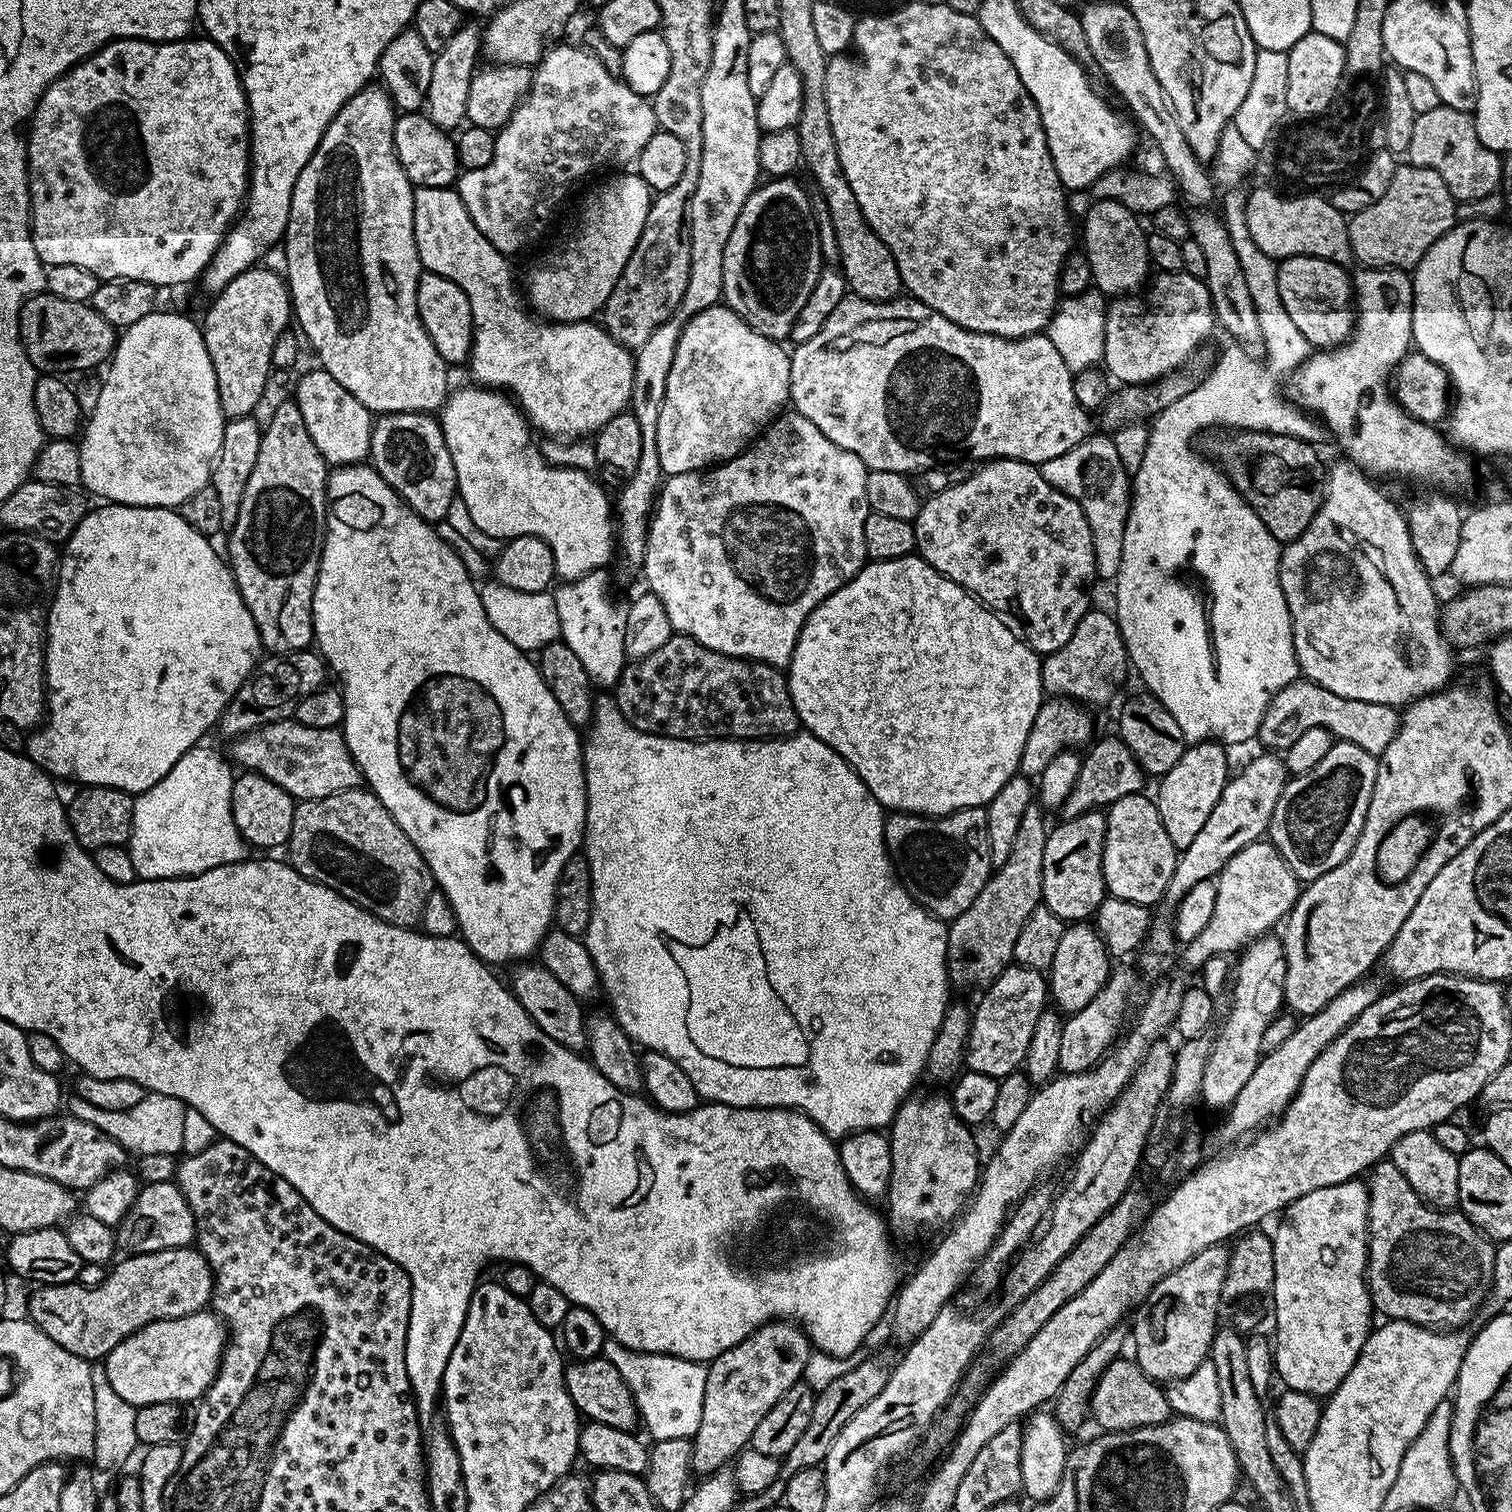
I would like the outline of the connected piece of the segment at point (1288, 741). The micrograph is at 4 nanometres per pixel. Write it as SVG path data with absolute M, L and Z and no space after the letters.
M1297 678L1290 686L1286 686L1282 690L1278 690L1278 694L1274 694L1274 698L1268 703L1268 709L1266 714L1262 718L1262 726L1260 727L1260 734L1258 737L1259 743L1264 743L1263 747L1268 750L1283 750L1289 748L1291 744L1297 740L1301 734L1306 730L1314 730L1314 726L1322 726L1326 730L1330 730L1330 734L1337 741L1345 740L1350 742L1354 746L1362 746L1362 750L1366 750L1370 755L1379 758L1381 754L1386 750L1386 746L1390 746L1390 742L1394 742L1394 734L1400 729L1400 717L1401 713L1397 711L1391 704L1379 704L1378 702L1358 702L1358 698L1346 698L1342 694L1334 694L1330 690L1326 690L1322 686L1318 686L1313 680L1306 680L1303 678Z

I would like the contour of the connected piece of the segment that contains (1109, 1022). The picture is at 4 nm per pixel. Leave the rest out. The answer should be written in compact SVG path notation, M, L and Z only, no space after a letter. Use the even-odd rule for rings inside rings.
M1113 971L1108 981L1098 990L1098 994L1082 1010L1071 1013L1064 1021L1062 1030L1062 1054L1059 1071L1086 1072L1099 1064L1102 1057L1113 1047L1117 1039L1116 1031L1124 1020L1128 1008L1128 991L1132 988L1132 976L1128 972ZM1116 1036L1116 1037L1115 1037ZM1113 1039L1113 1040L1112 1040Z

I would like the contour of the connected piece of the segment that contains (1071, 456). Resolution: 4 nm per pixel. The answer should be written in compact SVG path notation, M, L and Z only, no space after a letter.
M1093 434L1066 454L1042 464L1039 469L1055 489L1074 498L1082 506L1094 542L1097 577L1115 579L1121 566L1124 525L1128 521L1130 476L1120 462L1113 439Z

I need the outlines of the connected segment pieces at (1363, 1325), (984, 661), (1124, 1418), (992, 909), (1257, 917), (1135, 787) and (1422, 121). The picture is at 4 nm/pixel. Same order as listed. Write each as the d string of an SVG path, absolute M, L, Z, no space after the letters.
M1363 1179L1347 1180L1322 1190L1310 1190L1283 1209L1280 1225L1271 1233L1274 1286L1271 1311L1276 1311L1274 1372L1289 1392L1327 1398L1350 1374L1374 1327L1372 1295L1368 1293L1368 1186Z
M913 554L893 560L874 560L865 563L850 582L846 582L830 598L821 602L806 618L794 646L792 660L788 663L786 675L790 698L796 707L796 719L813 736L826 746L833 748L844 761L862 778L874 798L885 809L893 813L906 812L914 816L949 816L964 808L982 808L988 805L1020 770L1022 746L1030 738L1030 726L1041 704L1046 699L1040 673L1041 657L1030 646L1023 644L996 613L980 603L961 584L955 584L949 576L934 570L919 556Z
M1117 1358L1098 1378L1092 1391L1090 1416L1101 1424L1104 1432L1125 1432L1131 1428L1145 1428L1155 1424L1165 1424L1173 1415L1165 1389L1157 1381L1150 1379L1140 1369L1135 1359Z
M1039 803L1026 806L1010 858L988 877L978 898L970 902L970 910L962 910L962 914L948 924L948 979L955 987L957 984L960 988L983 989L1013 963L1018 933L1026 926L1026 918L1042 903L1042 854L1050 831L1044 816Z
M1267 838L1242 846L1242 850L1226 862L1215 882L1214 914L1210 914L1210 922L1206 922L1196 938L1183 945L1184 964L1188 968L1203 969L1210 958L1228 956L1251 944L1257 936L1271 933L1275 929L1272 927L1276 923L1277 927L1292 911L1302 891L1301 881Z
M1116 734L1104 736L1100 741L1098 740L1087 749L1088 753L1086 751L1083 753L1078 778L1058 809L1060 820L1078 818L1078 814L1095 812L1101 806L1111 806L1122 798L1135 796L1145 791L1146 773L1140 763L1132 757L1132 751L1126 746L1126 742Z
M1445 104L1417 116L1414 134L1406 153L1407 163L1434 170L1450 190L1456 201L1486 198L1486 194L1497 191L1500 184L1500 153L1490 150L1478 138L1473 113L1454 110Z

